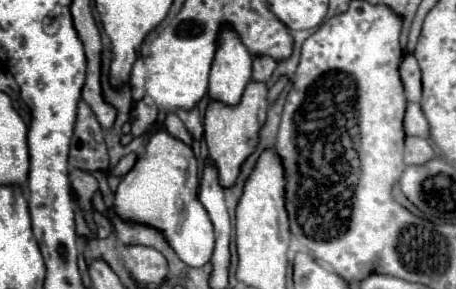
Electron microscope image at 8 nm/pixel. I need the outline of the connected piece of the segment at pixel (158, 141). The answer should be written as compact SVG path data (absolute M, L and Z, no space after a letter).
M162 129L150 137L144 155L138 157L134 169L118 185L114 211L126 221L160 229L188 267L204 267L214 251L214 229L206 209L196 199L196 185L198 161L192 149Z

